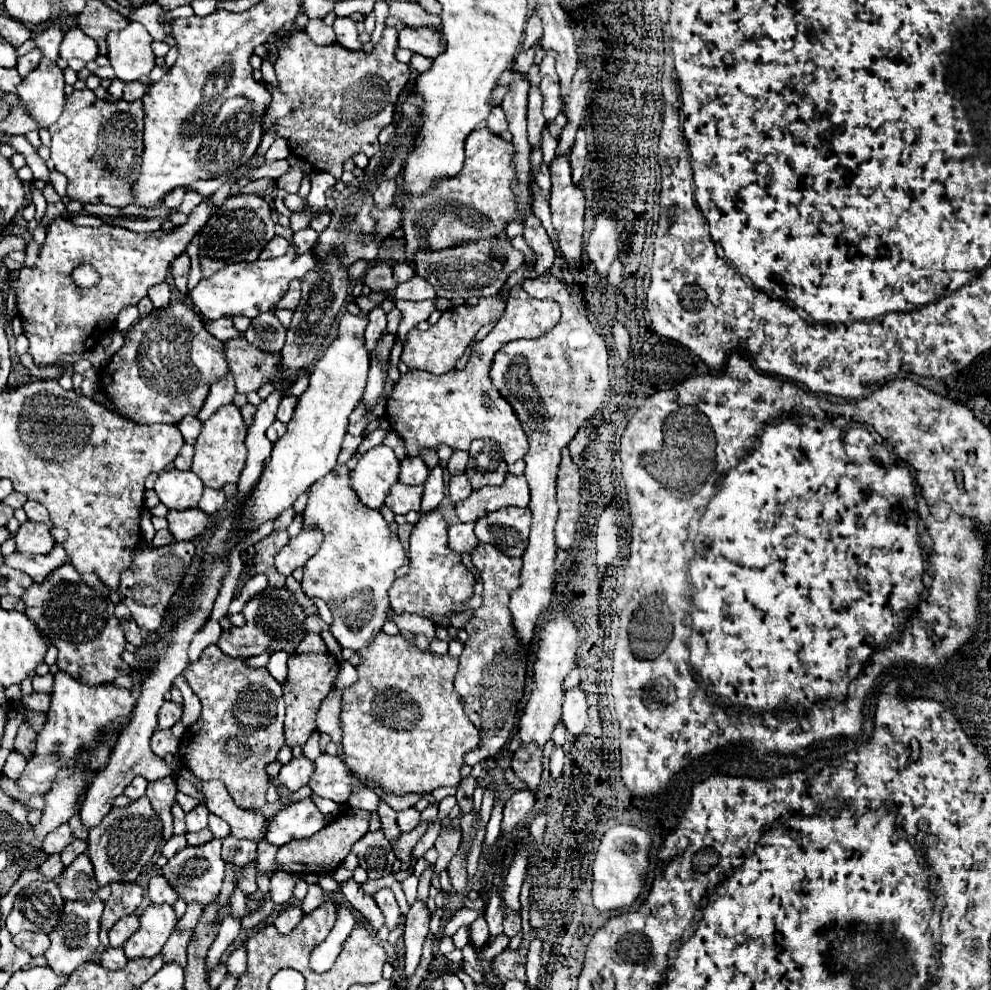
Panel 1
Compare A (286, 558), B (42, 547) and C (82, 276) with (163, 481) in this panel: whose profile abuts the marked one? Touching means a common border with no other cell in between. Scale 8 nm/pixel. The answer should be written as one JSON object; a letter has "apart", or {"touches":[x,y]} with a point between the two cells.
{"A":"apart","B":"apart","C":"apart"}

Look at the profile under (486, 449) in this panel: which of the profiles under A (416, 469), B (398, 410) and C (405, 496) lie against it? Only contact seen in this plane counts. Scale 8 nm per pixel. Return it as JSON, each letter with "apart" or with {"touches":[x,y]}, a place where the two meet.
{"A":"apart","B":{"touches":[493,441]},"C":"apart"}

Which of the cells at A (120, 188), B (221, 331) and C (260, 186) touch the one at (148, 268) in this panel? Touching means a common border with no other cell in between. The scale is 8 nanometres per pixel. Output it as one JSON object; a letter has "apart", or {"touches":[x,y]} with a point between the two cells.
{"A":"apart","B":"apart","C":"apart"}

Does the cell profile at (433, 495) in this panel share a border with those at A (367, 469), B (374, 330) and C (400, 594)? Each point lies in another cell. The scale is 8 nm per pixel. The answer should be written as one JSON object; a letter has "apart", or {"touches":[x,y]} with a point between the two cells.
{"A":"apart","B":"apart","C":{"touches":[429,511]}}

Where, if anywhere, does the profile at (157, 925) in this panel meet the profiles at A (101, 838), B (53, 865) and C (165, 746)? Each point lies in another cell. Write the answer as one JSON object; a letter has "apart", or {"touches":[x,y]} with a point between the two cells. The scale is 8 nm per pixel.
{"A":"apart","B":"apart","C":"apart"}

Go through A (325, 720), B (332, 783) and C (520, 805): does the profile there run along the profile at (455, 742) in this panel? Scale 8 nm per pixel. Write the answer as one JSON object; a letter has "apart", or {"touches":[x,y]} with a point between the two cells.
{"A":{"touches":[339,717]},"B":{"touches":[347,767]},"C":"apart"}

